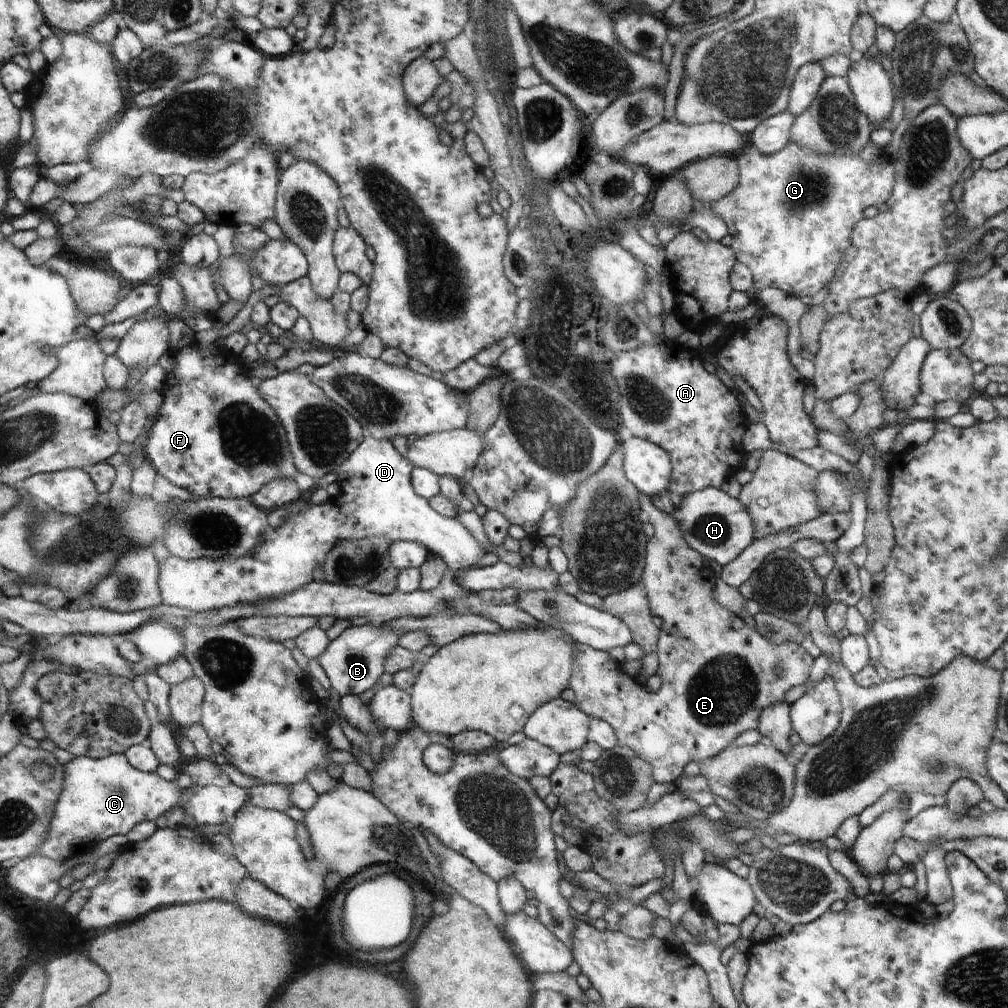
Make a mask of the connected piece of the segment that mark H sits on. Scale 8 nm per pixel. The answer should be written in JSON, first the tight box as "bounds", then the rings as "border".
{"bounds":[673,487,755,567],"border":[[[708,487],[691,492],[675,507],[673,516],[681,525],[681,531],[685,533],[688,543],[702,556],[712,558],[722,567],[732,563],[755,540],[753,517],[741,501],[721,489]]]}

